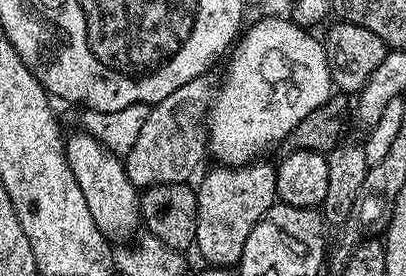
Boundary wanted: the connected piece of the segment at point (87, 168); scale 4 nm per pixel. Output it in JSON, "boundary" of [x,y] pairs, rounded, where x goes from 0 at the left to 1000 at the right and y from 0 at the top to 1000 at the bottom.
{"boundary":[[[190,475],[180,500],[172,493],[163,507],[160,572],[185,656],[195,663],[195,692],[204,692],[204,721],[214,721],[234,822],[244,822],[254,855],[271,866],[298,873],[325,862],[350,812],[347,699],[315,641],[305,580],[207,475]]]}

